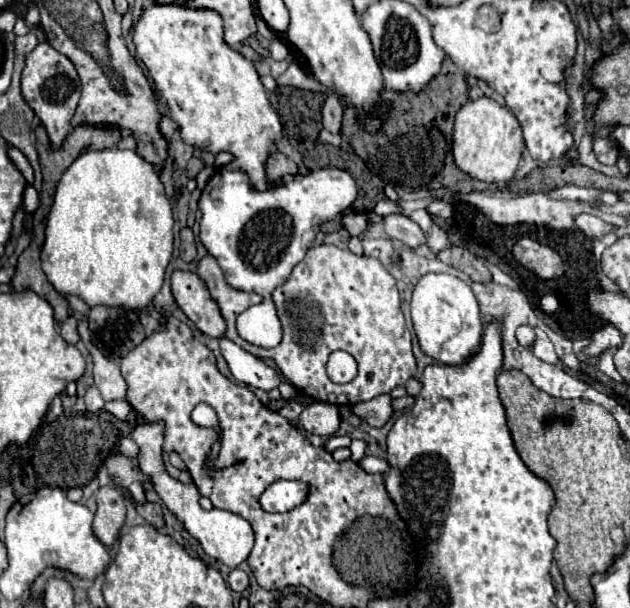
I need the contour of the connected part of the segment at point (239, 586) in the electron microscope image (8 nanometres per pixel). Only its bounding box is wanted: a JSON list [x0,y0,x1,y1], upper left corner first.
[229,568,249,592]

